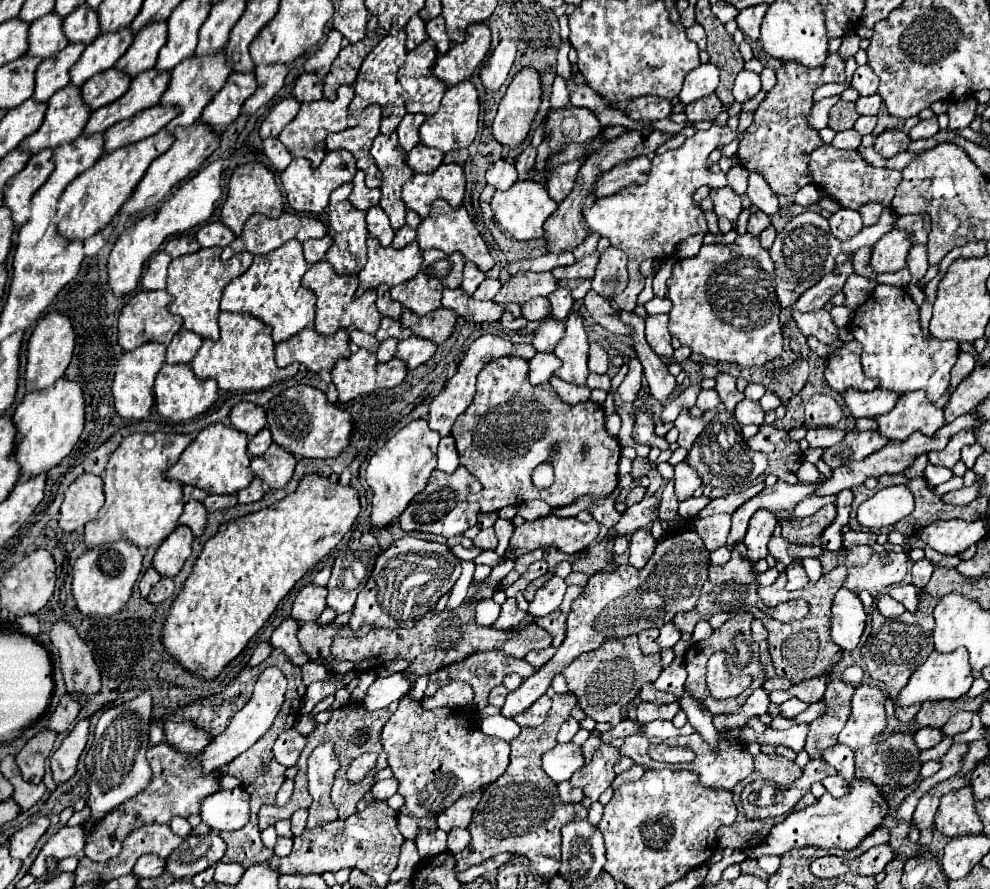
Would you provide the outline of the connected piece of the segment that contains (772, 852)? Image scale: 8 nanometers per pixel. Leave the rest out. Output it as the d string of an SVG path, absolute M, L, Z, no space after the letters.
M835 744L821 754L821 758L849 782L847 794L843 798L833 798L831 794L823 794L815 804L811 804L803 810L791 812L781 824L775 824L769 830L769 834L763 838L761 844L747 850L747 858L759 860L761 856L783 856L785 852L789 852L793 848L803 848L803 846L815 846L815 848L823 848L823 850L839 848L839 850L849 852L849 850L855 850L865 836L869 836L871 832L875 832L881 826L881 822L887 814L887 808L889 808L887 800L879 794L879 790L873 782L855 780L855 767L849 752L851 750L847 746Z

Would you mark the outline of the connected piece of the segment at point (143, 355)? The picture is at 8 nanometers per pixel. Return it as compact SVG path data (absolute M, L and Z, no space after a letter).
M149 342L139 346L133 352L125 352L117 364L117 372L113 378L113 398L115 410L125 420L143 420L151 414L153 408L153 380L165 362L165 346L157 342Z

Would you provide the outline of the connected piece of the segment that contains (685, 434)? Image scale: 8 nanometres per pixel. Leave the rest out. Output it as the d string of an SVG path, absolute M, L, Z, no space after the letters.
M683 410L683 412L679 414L679 418L675 420L675 428L679 430L679 440L677 440L679 446L691 448L693 442L695 442L695 438L703 432L705 422L703 422L703 418L691 416L689 410Z

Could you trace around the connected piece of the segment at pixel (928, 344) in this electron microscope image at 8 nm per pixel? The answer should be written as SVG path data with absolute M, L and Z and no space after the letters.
M878 284L863 306L855 310L851 332L861 344L861 362L869 378L877 378L881 388L895 392L927 390L927 398L935 402L949 386L949 372L959 356L959 342L925 338L921 334L919 306L905 288Z

